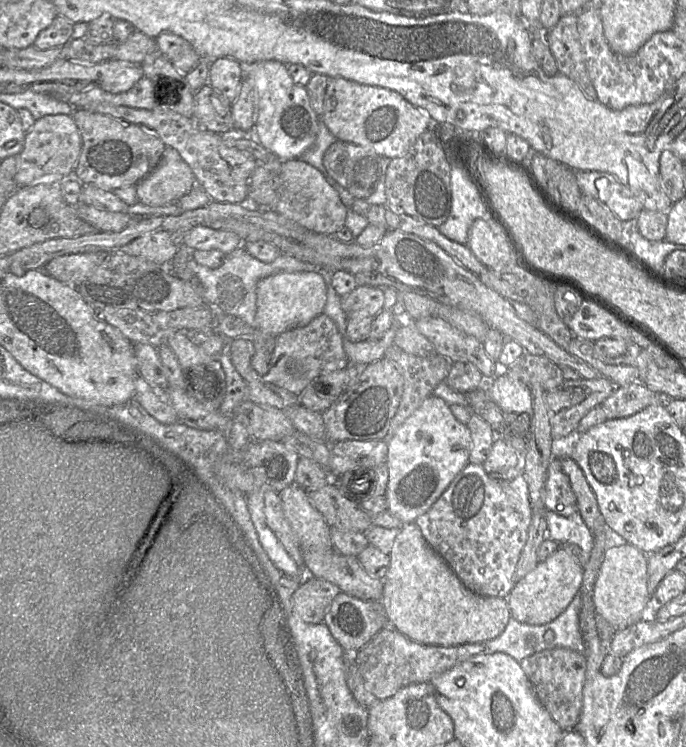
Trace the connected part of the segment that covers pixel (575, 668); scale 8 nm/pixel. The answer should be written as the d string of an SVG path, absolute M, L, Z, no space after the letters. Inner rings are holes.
M567 648L543 650L520 662L538 700L563 731L574 729L583 705L583 687L586 672L584 653Z

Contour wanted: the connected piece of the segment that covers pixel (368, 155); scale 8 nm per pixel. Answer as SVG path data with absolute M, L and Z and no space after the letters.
M335 141L323 155L323 165L355 199L366 199L381 177L381 156L364 147Z

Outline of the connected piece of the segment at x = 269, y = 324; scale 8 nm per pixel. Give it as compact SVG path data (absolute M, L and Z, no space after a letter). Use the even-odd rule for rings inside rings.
M279 272L261 279L256 289L256 315L254 327L273 335L292 328L305 326L323 313L327 288L322 276L316 272Z

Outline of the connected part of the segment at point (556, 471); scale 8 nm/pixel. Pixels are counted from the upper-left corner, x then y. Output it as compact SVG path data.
M555 456L548 466L544 503L546 510L563 517L578 512L576 496L569 478L562 470L560 459Z

